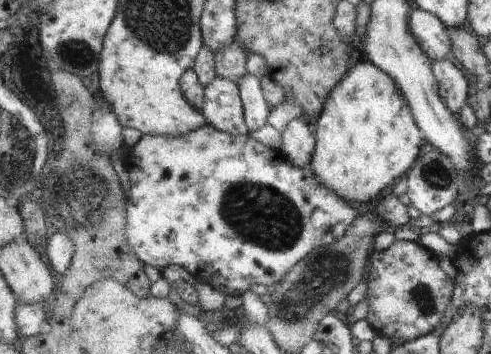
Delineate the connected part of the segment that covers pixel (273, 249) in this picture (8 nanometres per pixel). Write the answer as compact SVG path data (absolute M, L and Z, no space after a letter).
M208 124L187 135L142 135L131 149L130 154L128 173L131 185L127 204L127 237L134 252L144 264L150 264L156 268L180 265L196 281L208 283L223 293L229 302L237 303L247 289L251 289L253 285L265 285L270 290L283 281L295 265L303 262L306 257L310 257L314 249L331 245L345 236L351 225L355 223L355 219L360 216L359 211L346 205L337 193L329 191L329 187L323 187L323 183L319 183L311 167L298 168L291 165L290 161L282 157L278 149L263 145L263 142L257 141L250 134L233 137L229 133L215 129L214 125Z

